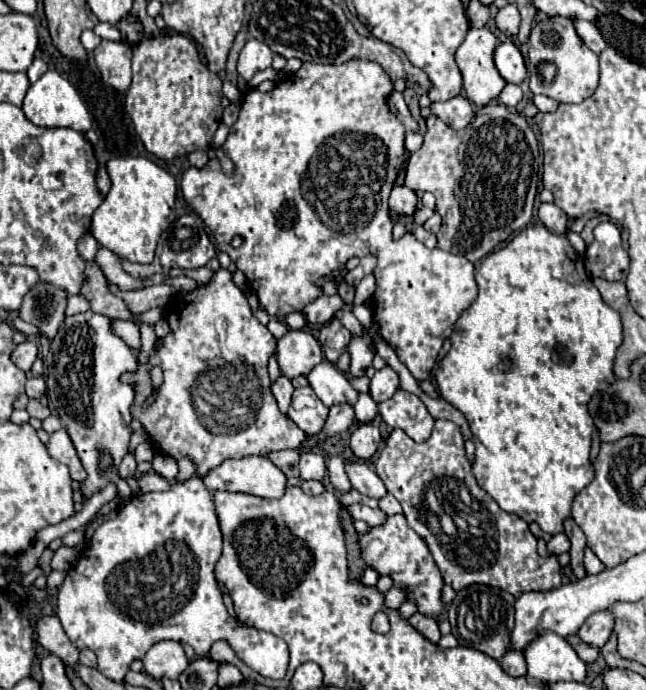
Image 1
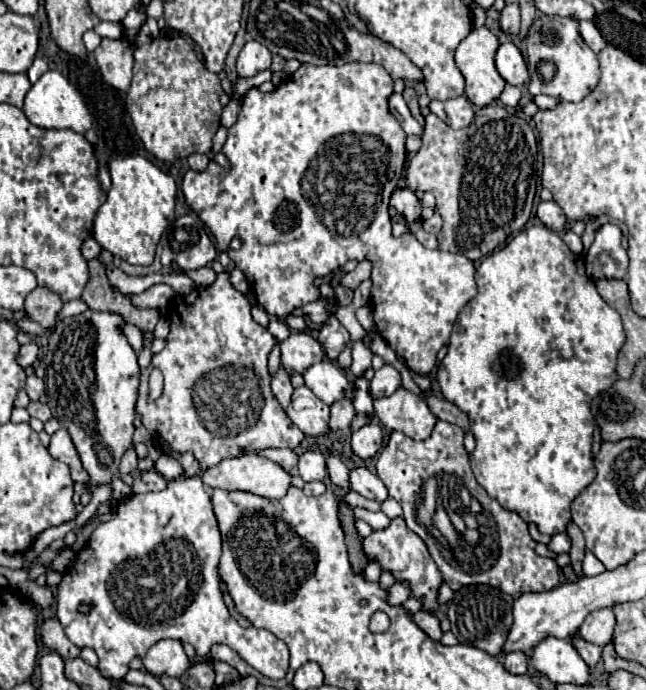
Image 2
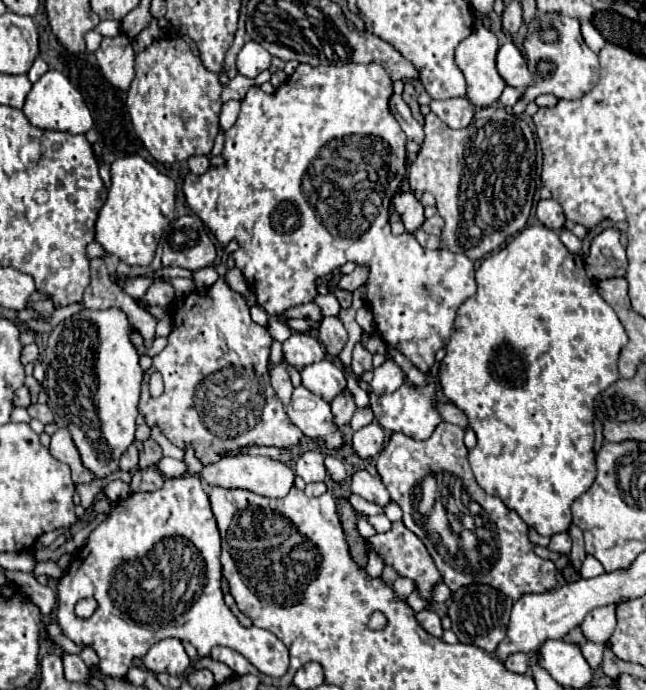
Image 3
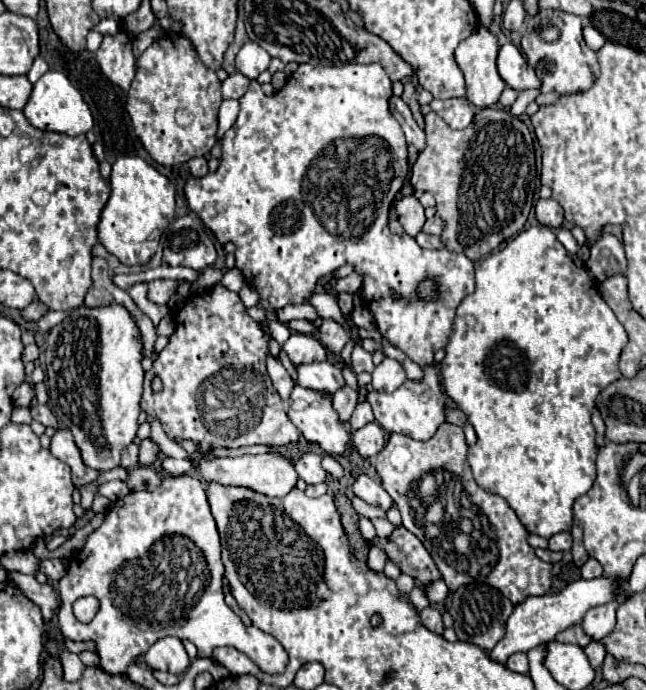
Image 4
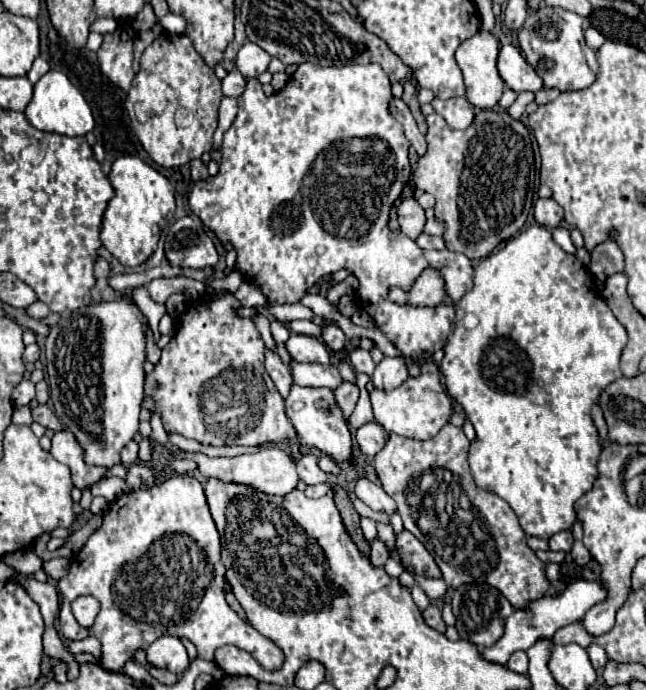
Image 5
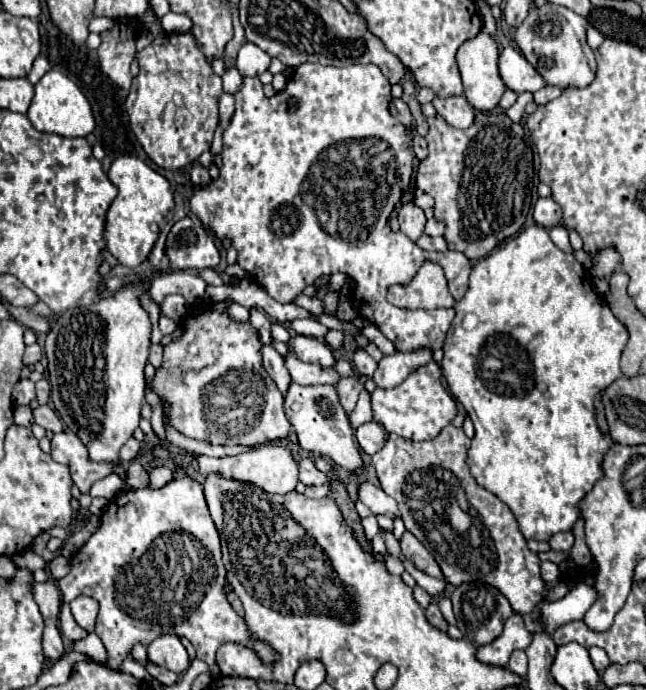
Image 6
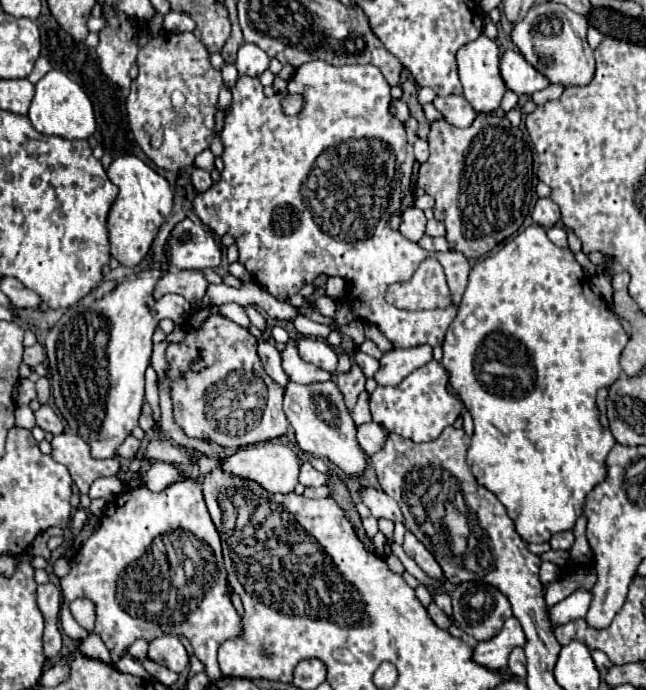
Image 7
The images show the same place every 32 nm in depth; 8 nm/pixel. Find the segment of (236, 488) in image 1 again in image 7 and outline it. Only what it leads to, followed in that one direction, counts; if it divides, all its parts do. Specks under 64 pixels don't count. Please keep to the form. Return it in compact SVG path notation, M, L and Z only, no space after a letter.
M268 440L268 442L258 442L258 444L252 444L252 446L246 446L242 448L240 452L236 452L234 456L230 458L224 458L224 460L216 460L216 458L208 458L208 456L200 456L198 458L198 468L200 468L200 474L208 474L212 472L212 468L220 466L224 472L228 474L234 474L234 476L240 476L244 480L252 480L256 484L260 484L264 490L276 494L288 494L294 490L294 486L298 484L298 472L300 472L300 458L296 456L296 452L288 446L282 446L278 444L276 440Z

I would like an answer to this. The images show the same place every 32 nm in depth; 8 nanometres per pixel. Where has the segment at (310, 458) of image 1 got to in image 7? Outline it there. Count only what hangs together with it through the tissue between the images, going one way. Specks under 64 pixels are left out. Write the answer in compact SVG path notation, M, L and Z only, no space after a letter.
M308 460L302 462L302 466L300 466L300 484L304 484L304 486L322 486L326 482L328 482L328 474L318 472Z

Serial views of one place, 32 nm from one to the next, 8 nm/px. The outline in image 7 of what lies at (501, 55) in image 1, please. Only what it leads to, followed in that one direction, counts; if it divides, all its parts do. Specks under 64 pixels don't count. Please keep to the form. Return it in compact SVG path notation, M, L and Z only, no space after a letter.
M506 50L502 54L500 74L504 84L518 96L534 94L536 90L544 90L546 86L550 86L550 82L538 70L534 70L518 50Z

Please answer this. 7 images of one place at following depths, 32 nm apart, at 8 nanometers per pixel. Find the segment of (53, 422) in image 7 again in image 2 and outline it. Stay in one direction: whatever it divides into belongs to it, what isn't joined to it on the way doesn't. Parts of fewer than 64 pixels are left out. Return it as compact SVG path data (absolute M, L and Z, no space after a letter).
M30 402L26 410L28 410L28 414L30 414L32 418L38 418L38 420L42 420L42 422L46 422L48 418L52 418L50 408L48 408L46 404L40 404L40 402Z

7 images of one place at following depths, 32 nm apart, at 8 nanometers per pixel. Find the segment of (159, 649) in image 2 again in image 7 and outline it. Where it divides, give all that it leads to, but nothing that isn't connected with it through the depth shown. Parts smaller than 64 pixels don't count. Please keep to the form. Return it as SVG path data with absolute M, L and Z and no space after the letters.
M166 634L166 636L152 640L150 648L148 648L148 658L166 666L172 672L178 672L178 674L184 668L188 668L188 652L184 650L178 636Z

